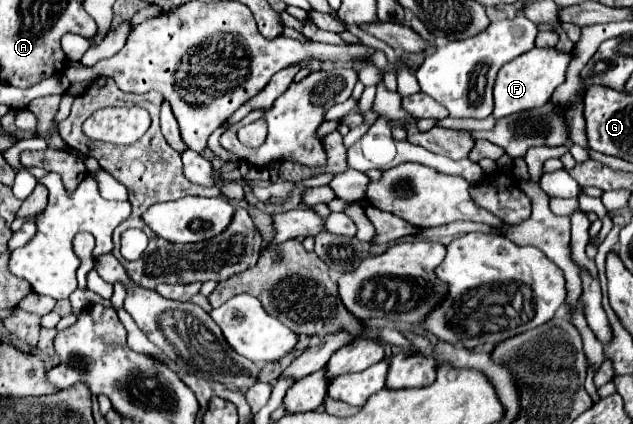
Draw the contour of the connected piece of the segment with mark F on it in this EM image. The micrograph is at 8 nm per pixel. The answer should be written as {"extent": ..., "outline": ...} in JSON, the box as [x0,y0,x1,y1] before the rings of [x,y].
{"extent":[494,47,570,119],"outline":[[[534,47],[532,51],[512,59],[506,63],[496,77],[494,83],[494,117],[502,119],[518,111],[528,111],[528,109],[538,109],[546,105],[554,93],[554,89],[564,81],[566,67],[570,61],[570,53],[558,53],[556,49],[538,49]]]}

